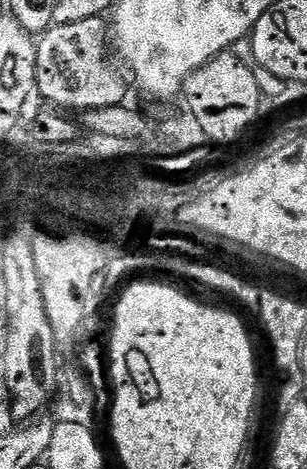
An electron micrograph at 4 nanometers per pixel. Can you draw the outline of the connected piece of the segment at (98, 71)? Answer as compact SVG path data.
M89 17L78 23L51 26L36 43L36 93L59 108L84 112L95 108L122 105L128 98L127 86L120 72L109 66L107 50L107 22L104 17Z

